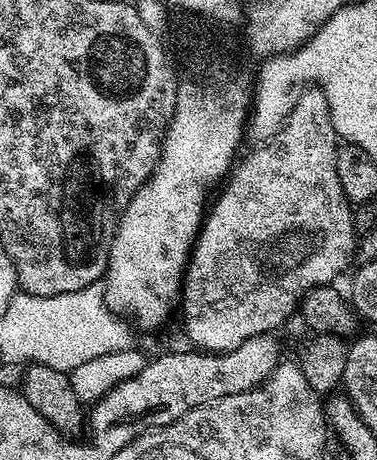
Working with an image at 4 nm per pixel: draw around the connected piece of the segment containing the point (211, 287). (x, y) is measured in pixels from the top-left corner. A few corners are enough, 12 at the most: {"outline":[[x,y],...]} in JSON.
{"outline":[[320,90],[223,184],[182,285],[205,353],[279,332],[358,236]]}

